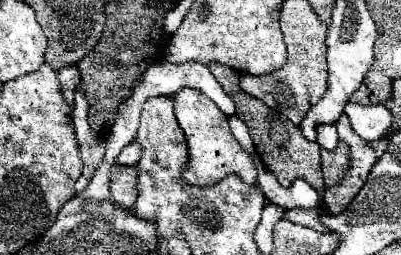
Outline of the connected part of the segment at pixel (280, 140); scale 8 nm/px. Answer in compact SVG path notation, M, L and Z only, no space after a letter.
M212 63L212 65L208 65L208 69L216 77L216 81L224 87L224 91L234 99L236 117L240 117L248 125L250 137L254 141L254 147L256 147L260 159L266 163L268 169L272 169L272 173L278 177L280 185L288 187L294 179L304 179L322 197L324 181L322 181L322 171L320 171L320 145L312 143L312 141L306 141L304 135L300 133L300 127L294 125L288 117L284 117L282 113L270 109L264 101L246 95L238 85L238 73L234 69L224 67L220 63Z

